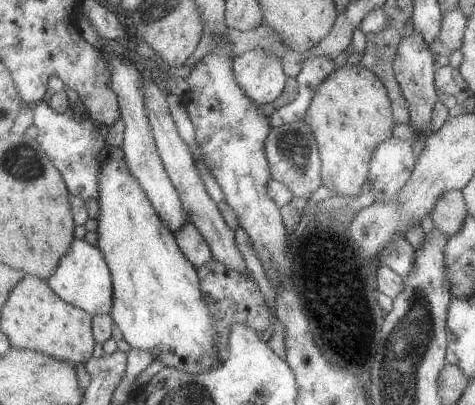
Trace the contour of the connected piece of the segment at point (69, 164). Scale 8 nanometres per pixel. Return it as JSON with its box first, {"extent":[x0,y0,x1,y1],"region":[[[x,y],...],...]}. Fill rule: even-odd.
{"extent":[33,100,105,200],"region":[[[47,100],[36,104],[33,109],[39,144],[43,150],[46,150],[55,166],[58,166],[71,194],[85,200],[98,199],[100,195],[100,154],[105,148],[105,137],[96,132],[95,120],[91,117],[82,122],[75,120],[73,108],[66,113],[59,114],[58,111],[51,108]]]}

